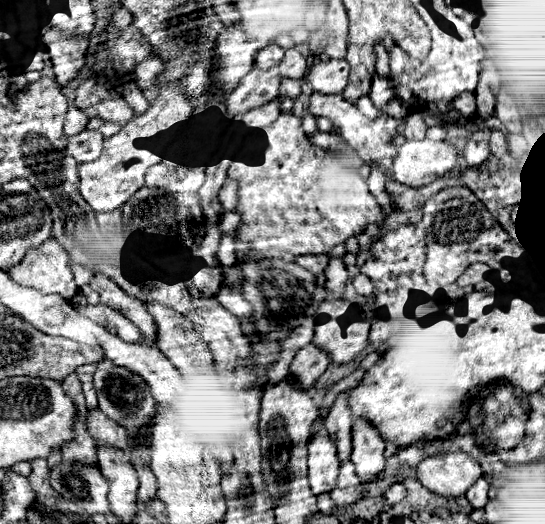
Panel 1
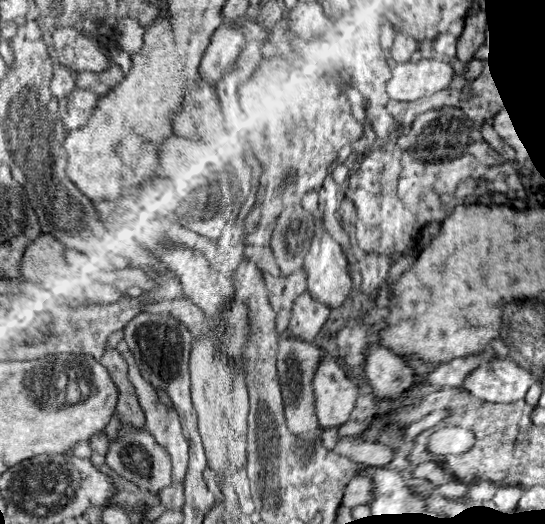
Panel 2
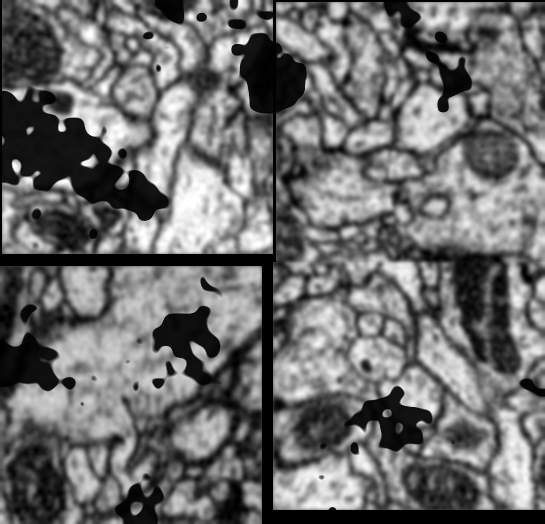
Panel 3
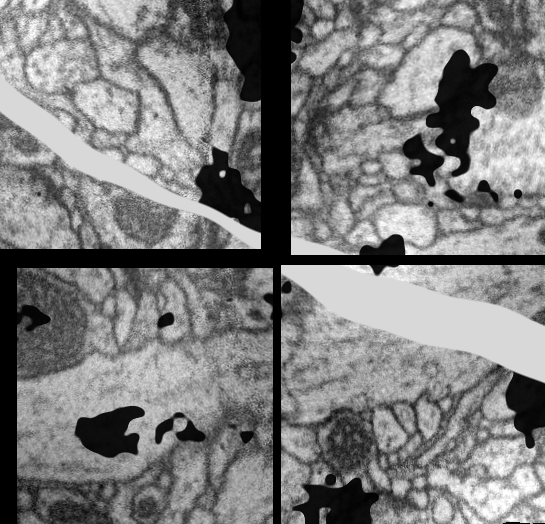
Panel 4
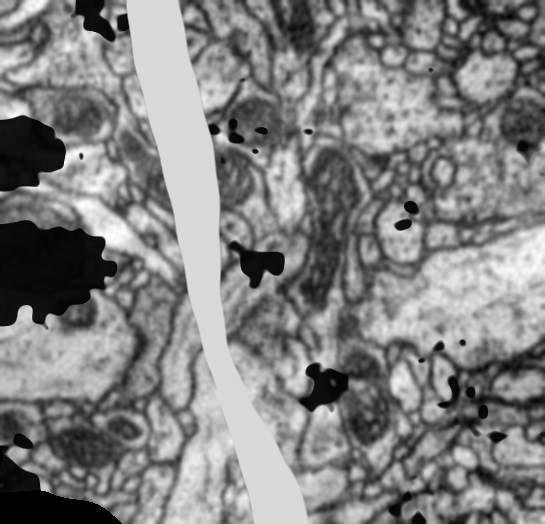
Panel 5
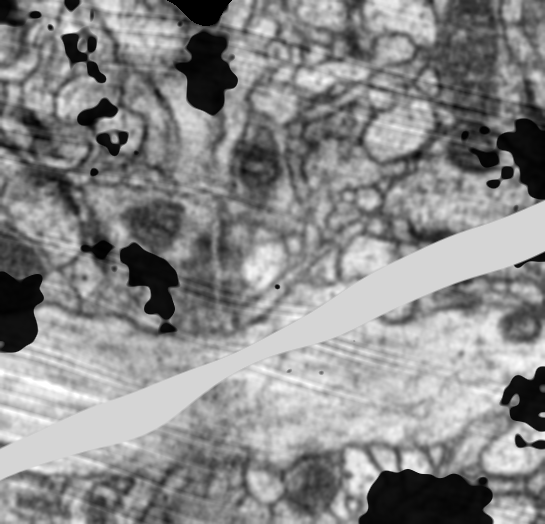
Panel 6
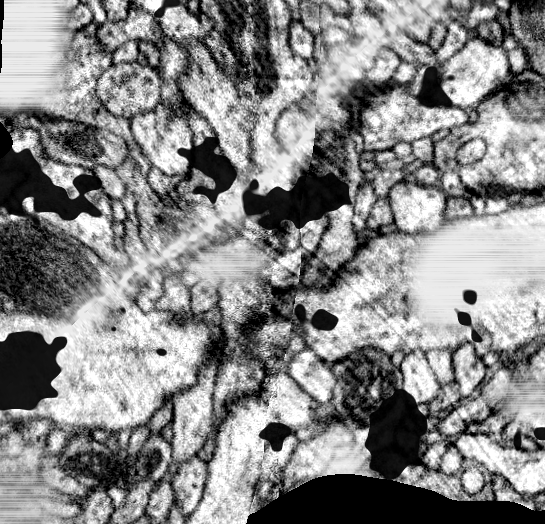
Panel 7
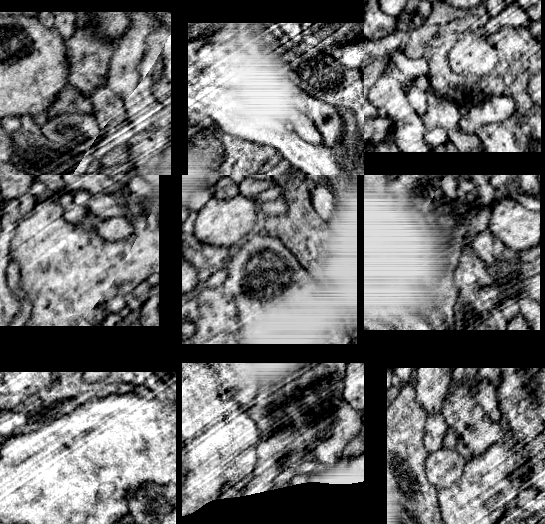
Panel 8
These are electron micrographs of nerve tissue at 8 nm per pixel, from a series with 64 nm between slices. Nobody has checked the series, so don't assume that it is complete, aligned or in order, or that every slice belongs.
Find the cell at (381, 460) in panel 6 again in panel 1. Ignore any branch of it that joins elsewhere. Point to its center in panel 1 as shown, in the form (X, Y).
(338, 422)

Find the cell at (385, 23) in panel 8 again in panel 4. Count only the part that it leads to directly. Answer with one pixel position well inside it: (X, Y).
(408, 452)

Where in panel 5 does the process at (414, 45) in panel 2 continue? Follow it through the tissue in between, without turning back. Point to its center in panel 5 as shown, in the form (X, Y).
(492, 42)

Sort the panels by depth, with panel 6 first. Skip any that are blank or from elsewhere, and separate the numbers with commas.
6, 4, 7, 3, 5, 8, 1, 2

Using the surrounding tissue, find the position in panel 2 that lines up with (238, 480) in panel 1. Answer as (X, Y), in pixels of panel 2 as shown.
(260, 427)

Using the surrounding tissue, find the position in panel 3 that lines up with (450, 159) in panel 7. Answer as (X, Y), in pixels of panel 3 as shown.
(407, 216)

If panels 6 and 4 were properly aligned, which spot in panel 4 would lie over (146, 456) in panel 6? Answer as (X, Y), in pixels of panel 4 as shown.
(183, 446)

